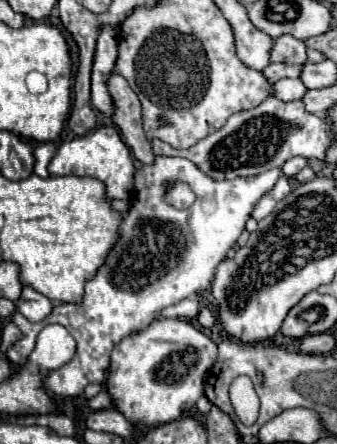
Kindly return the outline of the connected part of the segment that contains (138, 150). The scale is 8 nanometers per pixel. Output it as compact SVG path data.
M114 73L108 79L108 89L114 99L114 123L120 127L126 145L132 149L134 157L150 165L154 163L154 153L152 153L152 143L146 139L144 129L142 129L142 107L126 79L118 73Z

